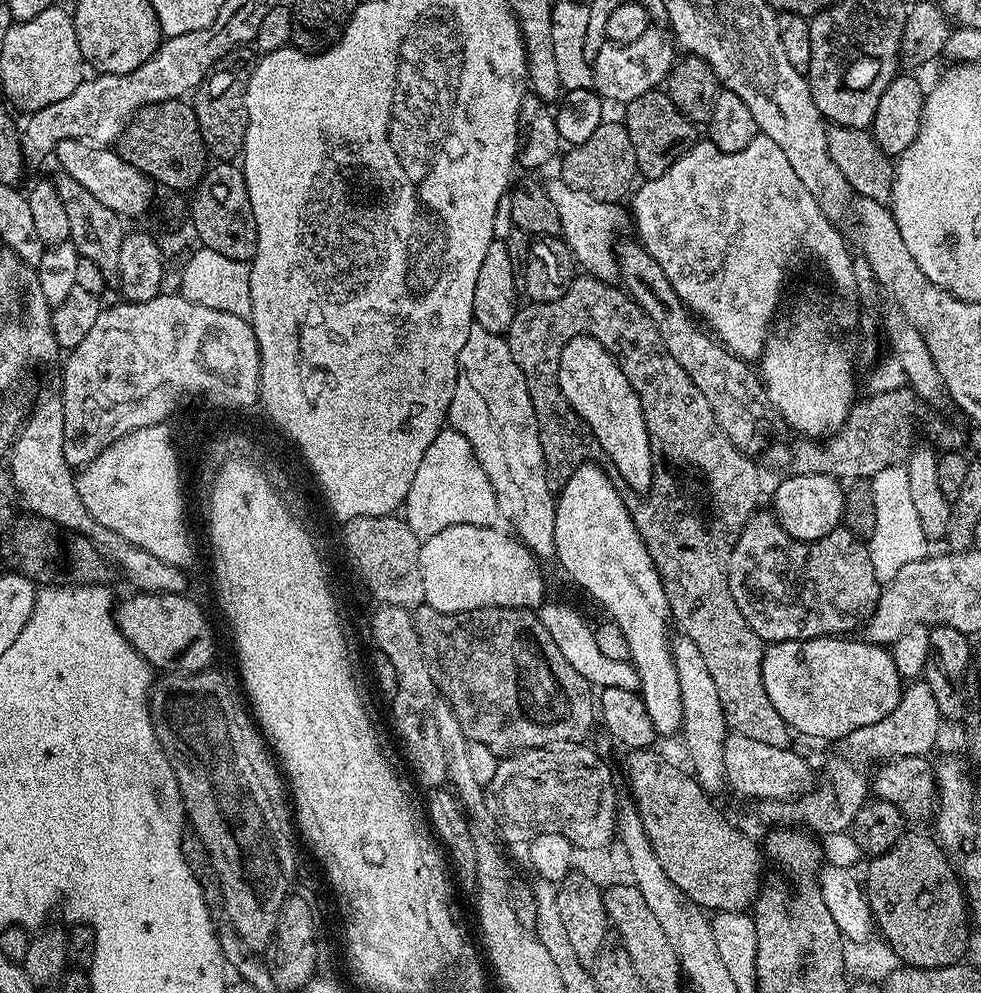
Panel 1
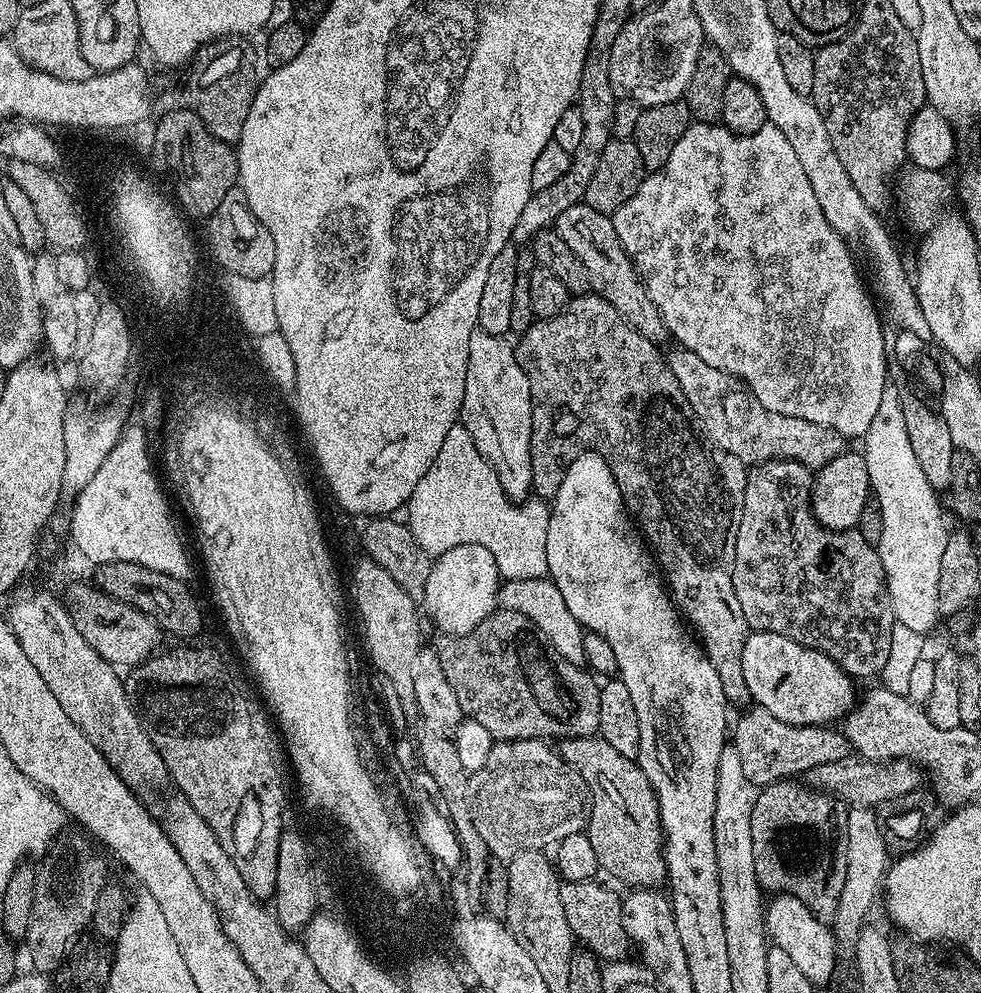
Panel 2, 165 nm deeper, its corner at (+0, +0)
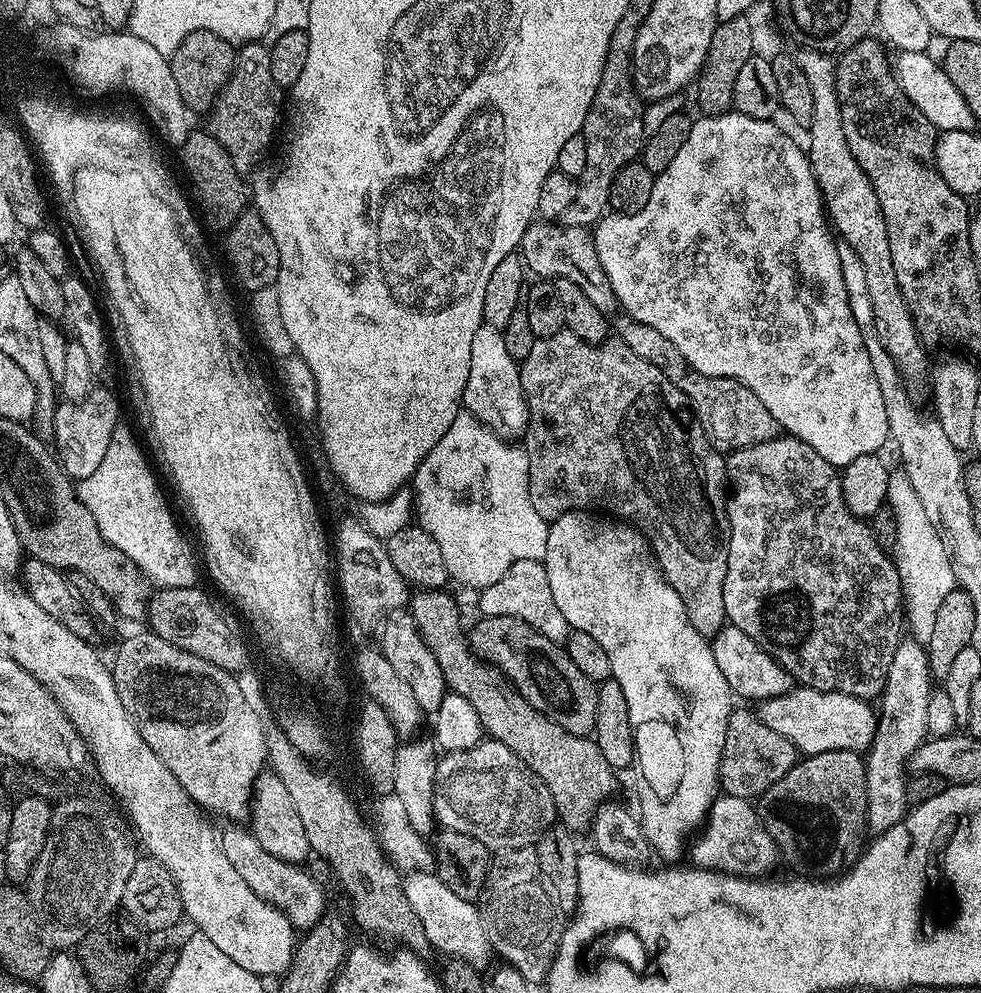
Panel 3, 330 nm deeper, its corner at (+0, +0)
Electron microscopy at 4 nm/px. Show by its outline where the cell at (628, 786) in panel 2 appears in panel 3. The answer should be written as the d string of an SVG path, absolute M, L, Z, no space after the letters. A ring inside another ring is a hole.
M435 588L413 591L410 596L410 611L413 622L420 628L426 646L430 646L430 654L434 654L434 658L438 658L438 666L442 666L442 678L448 684L448 691L456 692L462 698L466 698L466 702L474 706L474 711L478 714L478 722L482 722L485 733L491 739L502 742L502 746L510 749L547 786L550 790L550 798L554 798L559 823L573 834L579 834L583 828L585 831L591 825L597 808L605 803L611 797L608 795L615 790L617 773L608 765L606 758L602 758L602 750L598 750L595 739L570 734L570 730L562 730L558 722L534 710L534 706L530 706L530 702L522 698L520 691L494 665L480 660L472 653L465 625L460 625L460 608L456 605L455 598L447 596L446 593L447 591Z

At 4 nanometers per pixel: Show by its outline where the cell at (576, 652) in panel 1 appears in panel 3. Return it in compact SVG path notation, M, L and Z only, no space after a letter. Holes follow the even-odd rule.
M523 560L514 562L498 582L490 582L490 586L479 589L480 616L509 616L526 622L538 634L550 638L550 642L563 645L568 639L569 627L566 618L562 618L562 610L554 602L554 594L550 594L550 582L546 582L546 570L539 560Z

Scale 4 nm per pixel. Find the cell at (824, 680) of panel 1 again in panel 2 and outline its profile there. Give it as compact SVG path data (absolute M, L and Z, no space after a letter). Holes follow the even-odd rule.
M749 631L746 646L742 646L742 674L746 677L748 695L759 707L765 708L774 718L791 724L823 724L843 721L844 717L856 707L857 685L853 677L842 670L837 660L831 660L825 652L802 646L782 634L773 632Z

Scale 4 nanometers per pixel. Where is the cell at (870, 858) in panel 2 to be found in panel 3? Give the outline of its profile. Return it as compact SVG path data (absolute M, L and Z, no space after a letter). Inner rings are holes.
M911 638L901 639L881 692L875 738L866 754L867 822L873 835L897 825L909 809L908 765L928 736L927 707L932 693L927 649Z

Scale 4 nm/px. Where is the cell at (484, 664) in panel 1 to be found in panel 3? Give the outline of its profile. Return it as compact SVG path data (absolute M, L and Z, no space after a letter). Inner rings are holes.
M480 616L477 621L477 624L473 628L469 627L466 632L472 653L480 660L494 665L520 691L522 698L526 698L526 702L534 706L534 710L558 722L562 730L570 730L570 734L591 737L594 733L594 718L598 714L597 681L586 678L586 674L582 674L582 670L578 670L578 666L570 662L568 653L561 645L550 642L550 638L538 634L538 630L526 626L526 622L509 616Z

